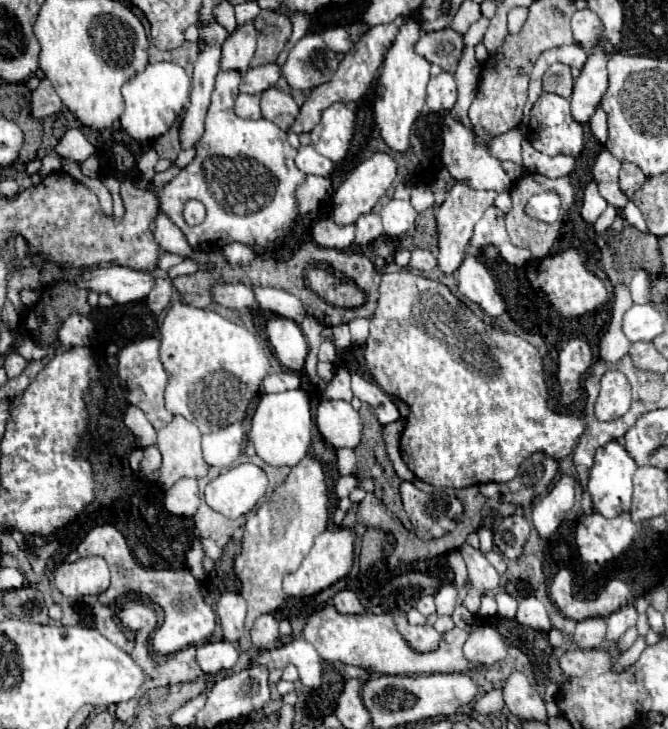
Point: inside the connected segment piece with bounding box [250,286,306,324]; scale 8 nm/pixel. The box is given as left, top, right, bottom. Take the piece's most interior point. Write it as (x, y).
(270, 299)

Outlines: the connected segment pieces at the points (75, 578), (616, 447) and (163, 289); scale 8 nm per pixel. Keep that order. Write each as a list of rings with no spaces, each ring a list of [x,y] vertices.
[[[100,556],[80,558],[72,564],[62,564],[54,574],[54,584],[64,596],[98,596],[110,586],[110,568]]]
[[[612,440],[612,442],[608,442],[608,444],[604,444],[596,450],[594,466],[590,470],[590,478],[588,478],[588,486],[586,486],[586,490],[592,496],[592,504],[594,504],[596,512],[600,512],[606,518],[614,518],[614,516],[630,510],[630,504],[632,504],[632,474],[634,472],[636,472],[636,464],[626,454],[624,446],[618,440]]]
[[[158,278],[154,290],[146,298],[148,310],[154,316],[160,316],[172,302],[172,280],[170,278]]]

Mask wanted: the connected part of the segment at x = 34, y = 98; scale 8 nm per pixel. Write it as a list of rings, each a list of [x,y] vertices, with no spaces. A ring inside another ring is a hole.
[[[42,80],[40,86],[30,96],[30,116],[34,120],[46,120],[46,118],[58,114],[60,110],[64,110],[64,102],[54,92],[50,82]]]

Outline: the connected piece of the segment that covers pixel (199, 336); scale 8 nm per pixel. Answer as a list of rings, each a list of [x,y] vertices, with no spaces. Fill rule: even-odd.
[[[174,302],[162,320],[160,360],[168,374],[166,408],[172,414],[182,414],[186,420],[200,424],[202,434],[230,422],[242,422],[252,396],[258,392],[264,376],[270,372],[270,360],[254,334],[212,310],[200,310],[184,302]]]

